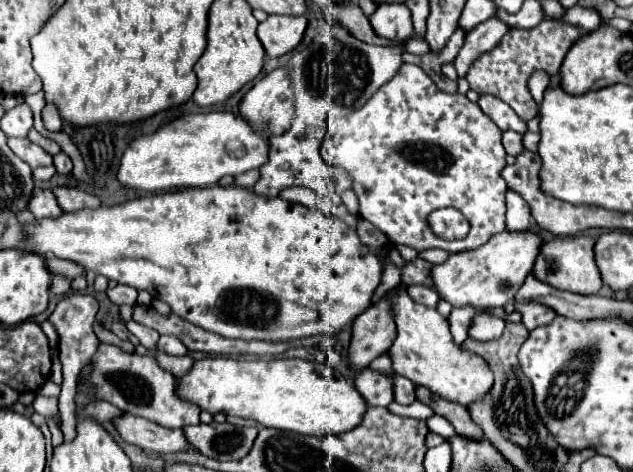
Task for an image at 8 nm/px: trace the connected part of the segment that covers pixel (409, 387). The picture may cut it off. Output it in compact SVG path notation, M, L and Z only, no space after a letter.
M404 376L394 378L394 400L398 404L412 404L416 400L416 384Z

